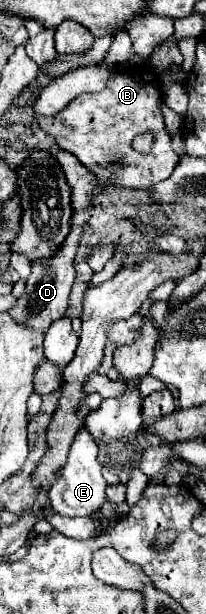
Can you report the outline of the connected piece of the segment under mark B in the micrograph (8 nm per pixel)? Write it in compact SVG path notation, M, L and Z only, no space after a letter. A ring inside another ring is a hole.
M128 66L118 70L104 86L94 94L82 94L56 116L36 116L36 124L56 138L62 150L68 150L80 158L80 162L100 174L98 178L120 188L150 188L152 184L168 178L178 162L178 154L172 150L172 140L164 130L164 116L160 104L164 102L164 90L160 76L148 66ZM152 132L156 142L150 154L138 154L132 148L132 140L138 134Z

